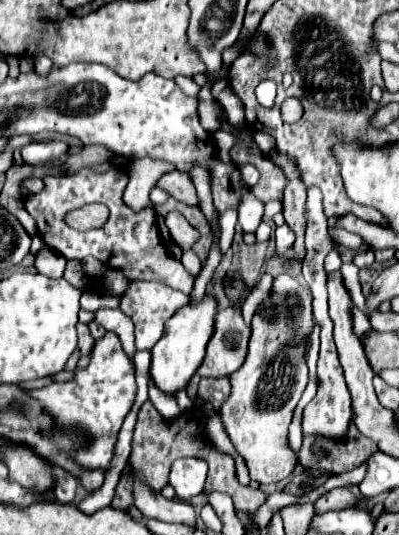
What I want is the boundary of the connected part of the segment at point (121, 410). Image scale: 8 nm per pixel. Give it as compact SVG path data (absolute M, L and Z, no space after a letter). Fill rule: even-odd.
M107 331L101 339L95 341L89 365L81 371L75 371L75 377L65 383L51 383L41 389L27 389L29 397L43 407L43 413L53 417L53 433L55 435L69 435L81 437L79 445L73 449L73 461L83 467L85 471L107 471L115 445L117 435L123 425L123 419L131 411L137 395L135 383L135 363L123 351L121 339L117 333Z

